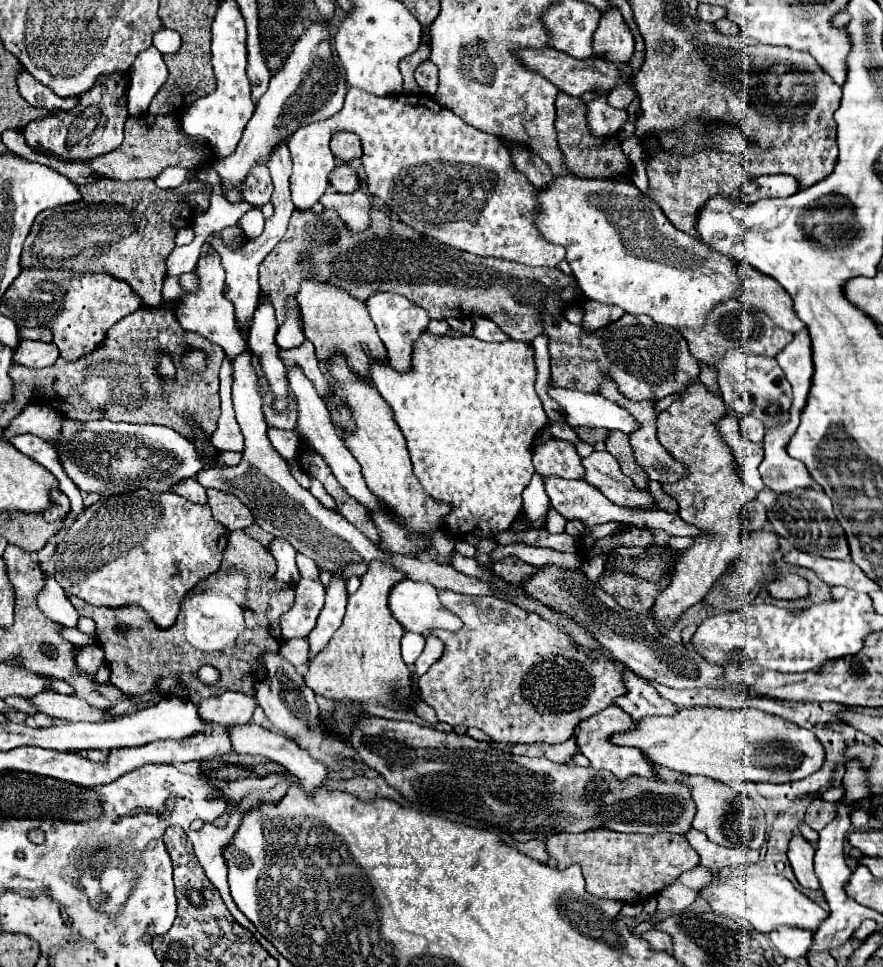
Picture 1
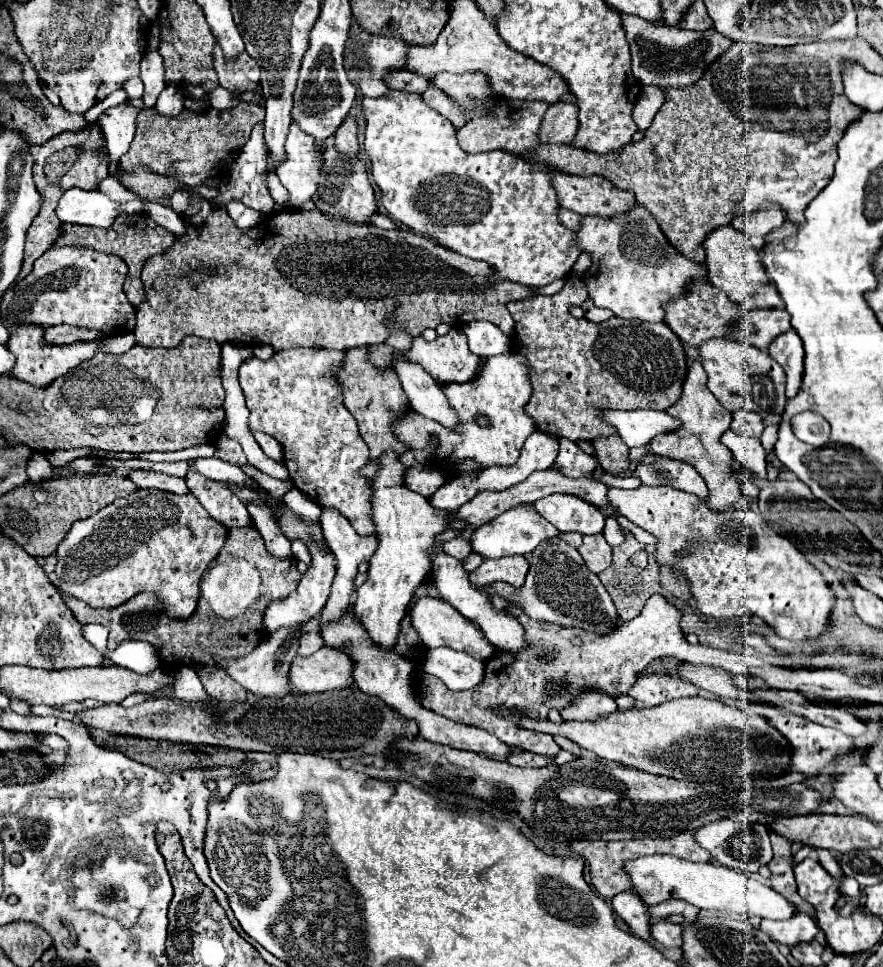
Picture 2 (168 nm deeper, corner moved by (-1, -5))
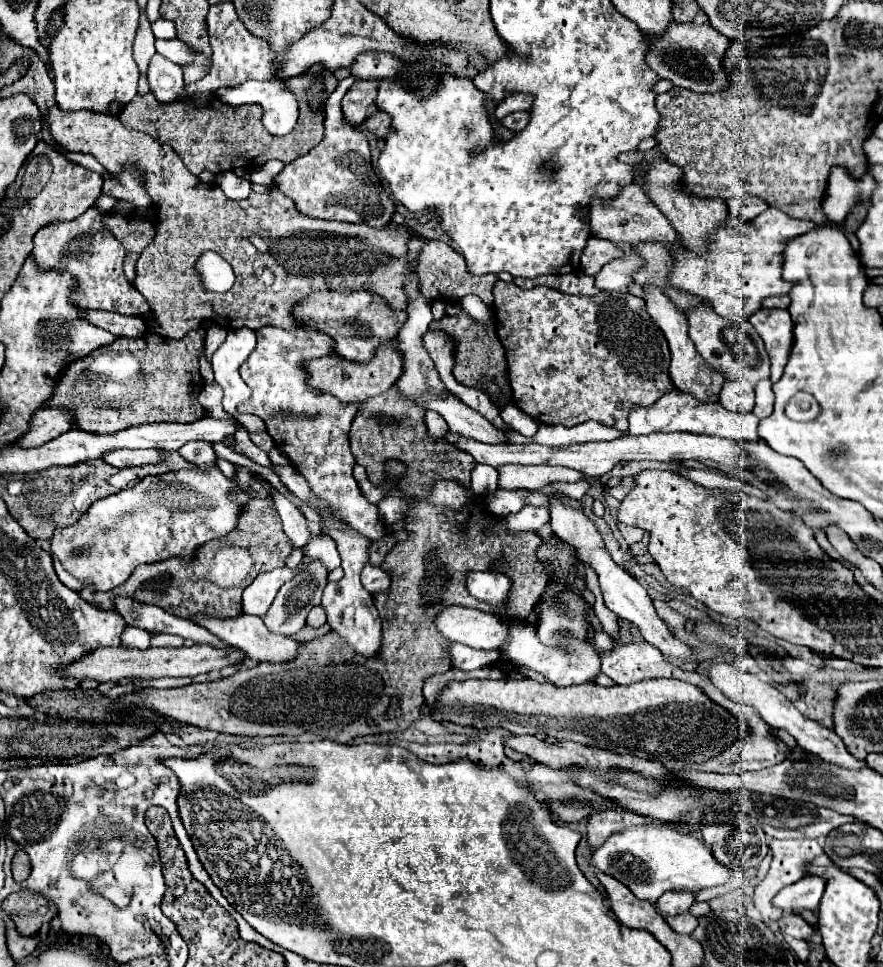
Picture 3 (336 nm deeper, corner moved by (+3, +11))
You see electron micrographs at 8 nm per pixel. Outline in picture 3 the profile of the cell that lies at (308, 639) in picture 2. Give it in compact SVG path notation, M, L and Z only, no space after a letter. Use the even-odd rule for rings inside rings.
M316 606L316 608L310 610L310 614L308 614L308 618L306 618L306 624L308 624L310 628L320 628L320 626L326 624L326 614L322 612L320 606Z

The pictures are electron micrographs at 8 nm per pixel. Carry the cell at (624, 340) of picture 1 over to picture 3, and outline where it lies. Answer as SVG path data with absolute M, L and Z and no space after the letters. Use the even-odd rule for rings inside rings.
M498 282L494 286L494 298L496 298L496 332L498 338L506 350L506 360L508 360L508 376L510 376L510 386L512 386L512 400L514 404L526 412L528 416L532 416L536 422L540 424L562 424L562 426L576 426L588 420L596 420L604 426L614 426L616 430L626 430L628 428L628 410L634 404L642 404L642 406L650 406L654 404L660 396L664 396L666 392L670 392L674 388L668 368L670 368L670 348L668 342L662 334L662 330L658 328L658 324L654 324L654 320L650 318L648 310L646 310L646 302L644 298L636 298L636 296L622 296L622 293L610 293L601 291L594 297L574 296L558 292L554 288L548 286L536 286L532 290L522 290L518 288L514 282Z

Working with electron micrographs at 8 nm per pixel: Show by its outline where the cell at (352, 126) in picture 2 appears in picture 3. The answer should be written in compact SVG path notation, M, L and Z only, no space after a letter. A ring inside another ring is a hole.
M356 80L356 84L352 84L352 88L342 98L342 114L344 114L344 122L348 126L356 128L366 120L368 110L374 104L376 90L378 90L376 80L374 82L372 80Z

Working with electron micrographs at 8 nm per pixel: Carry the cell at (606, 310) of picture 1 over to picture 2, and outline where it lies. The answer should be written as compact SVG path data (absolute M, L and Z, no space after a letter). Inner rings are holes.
M586 300L580 308L584 310L584 316L586 316L590 322L604 322L604 320L608 320L610 316L614 316L610 310L604 310L604 308L594 306L592 300Z

